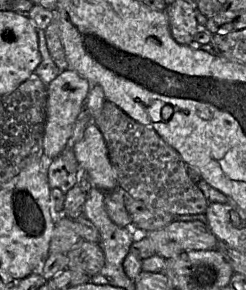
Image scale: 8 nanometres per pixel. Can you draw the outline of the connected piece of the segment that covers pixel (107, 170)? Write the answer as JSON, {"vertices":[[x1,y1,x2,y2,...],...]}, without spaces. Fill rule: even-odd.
{"vertices":[[95,122,87,126,73,151,80,167,89,173,93,186,105,193,119,186,119,177,110,160,104,136]]}

